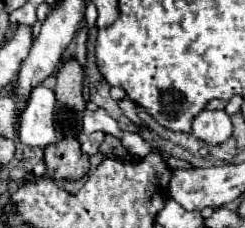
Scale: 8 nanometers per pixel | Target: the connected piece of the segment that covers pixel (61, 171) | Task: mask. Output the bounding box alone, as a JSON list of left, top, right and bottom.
[44,138,86,180]

